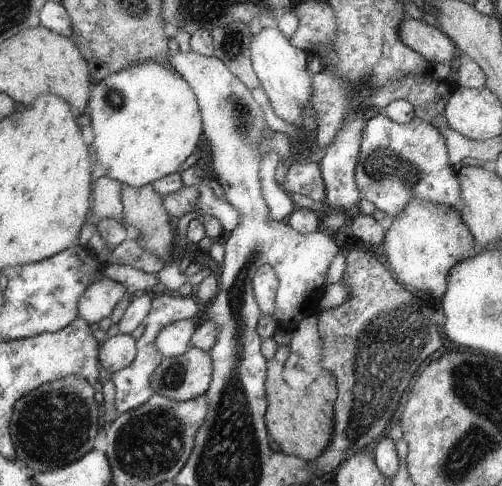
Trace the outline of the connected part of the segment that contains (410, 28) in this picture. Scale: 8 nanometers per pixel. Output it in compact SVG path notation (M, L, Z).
M407 16L397 28L399 42L423 56L427 62L449 62L459 50L435 24L427 20L413 20Z

